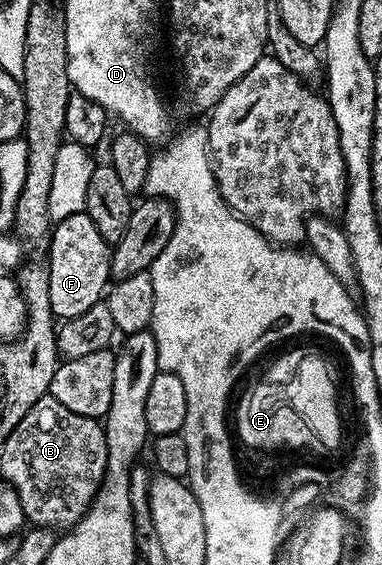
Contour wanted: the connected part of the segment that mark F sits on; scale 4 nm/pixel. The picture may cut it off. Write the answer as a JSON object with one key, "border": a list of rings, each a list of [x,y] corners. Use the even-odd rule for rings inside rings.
{"border":[[[86,211],[69,214],[69,218],[52,227],[45,263],[49,270],[51,313],[56,318],[60,321],[77,318],[77,314],[85,314],[89,306],[104,299],[111,280],[111,249],[112,245],[101,238],[101,230],[93,226],[93,218],[89,218]]]}

